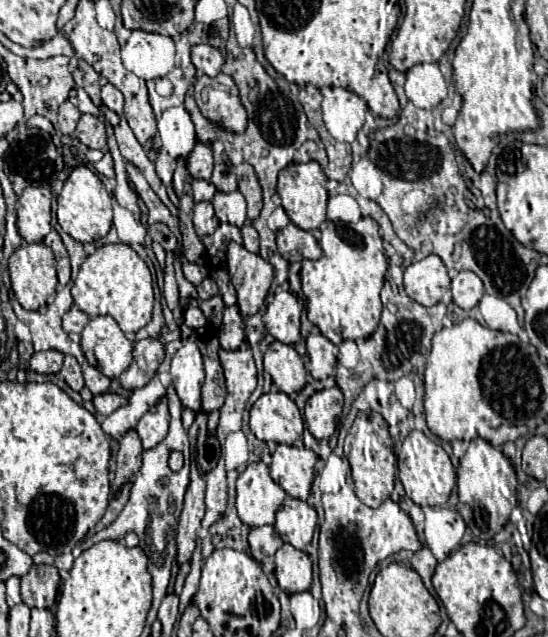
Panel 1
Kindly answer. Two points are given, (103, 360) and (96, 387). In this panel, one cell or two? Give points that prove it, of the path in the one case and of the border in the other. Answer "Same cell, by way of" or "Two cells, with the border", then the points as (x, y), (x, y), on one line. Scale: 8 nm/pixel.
Two cells, with the border (89, 365), (95, 366), (104, 376), (113, 381)

